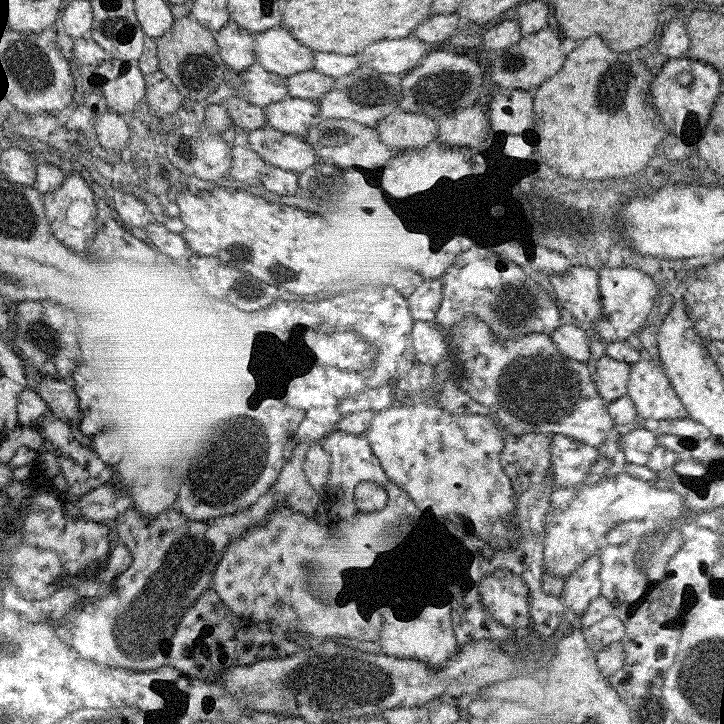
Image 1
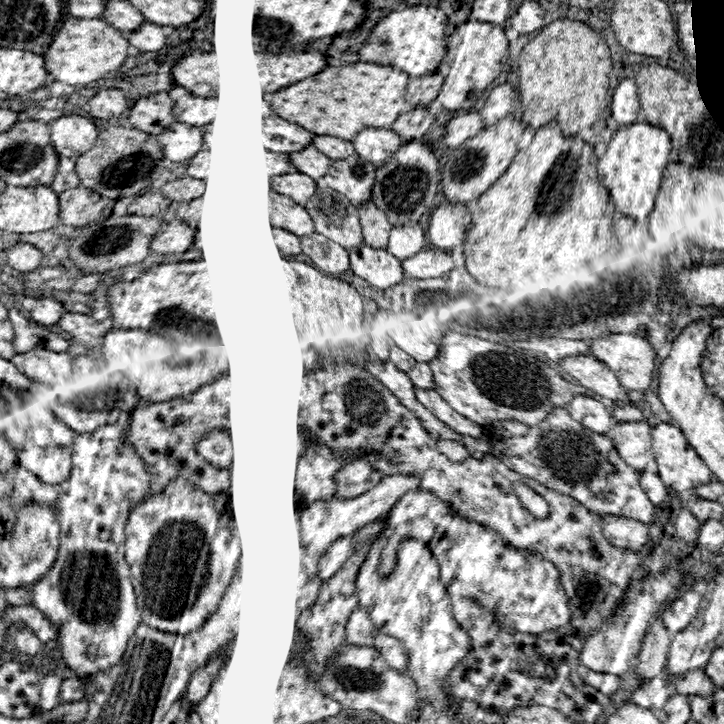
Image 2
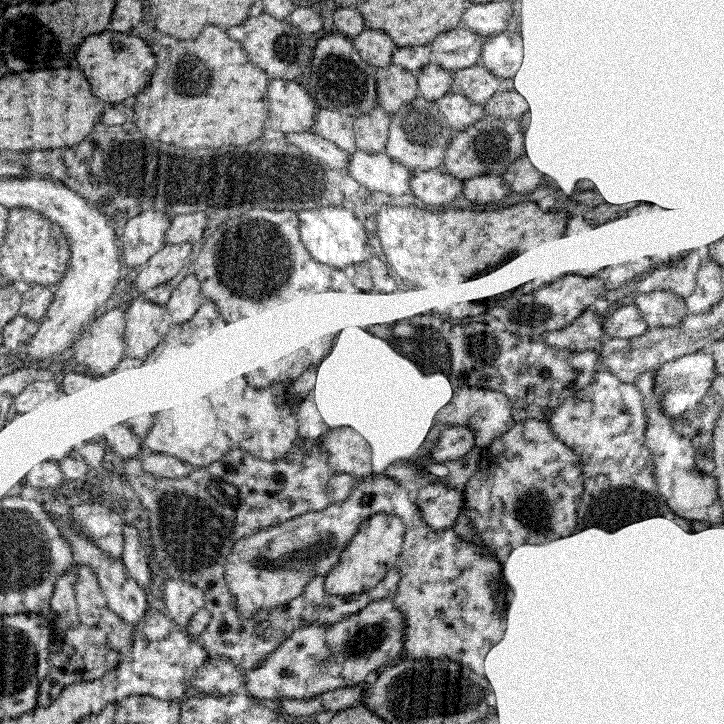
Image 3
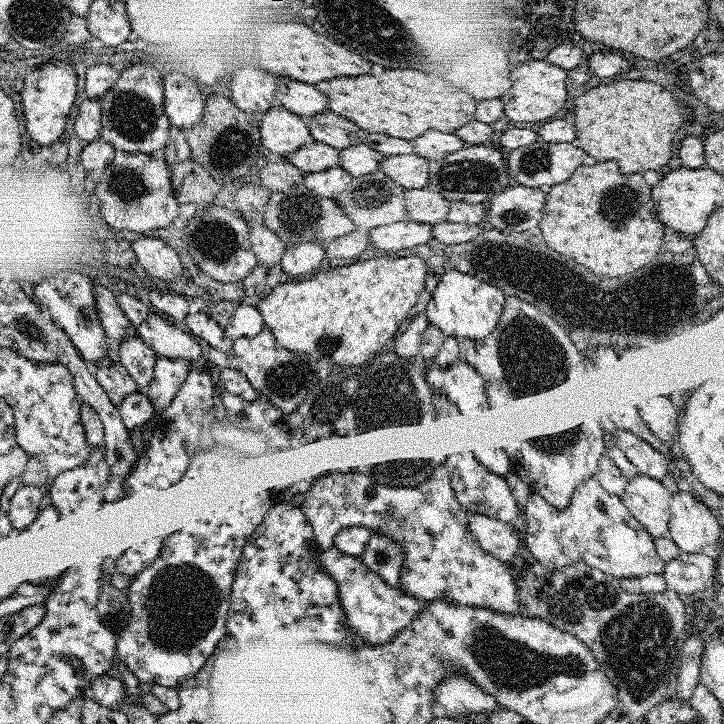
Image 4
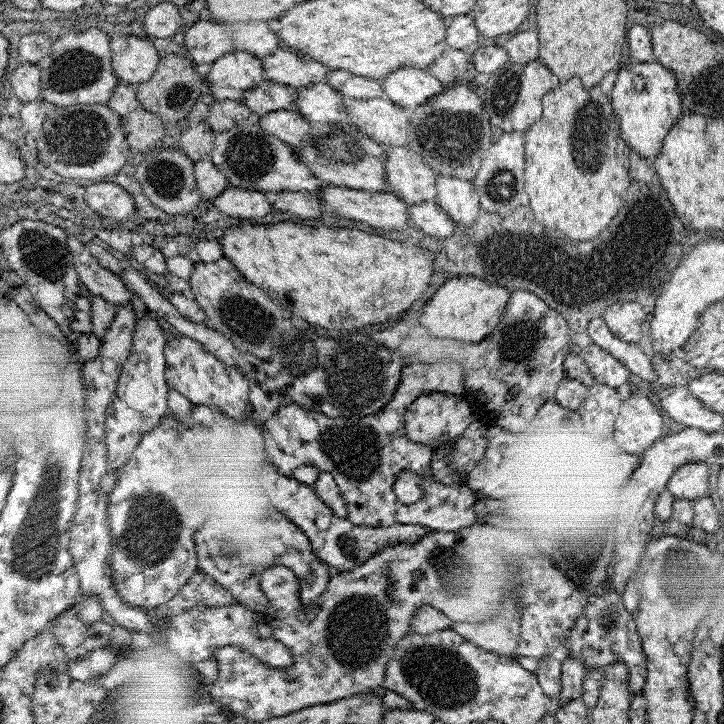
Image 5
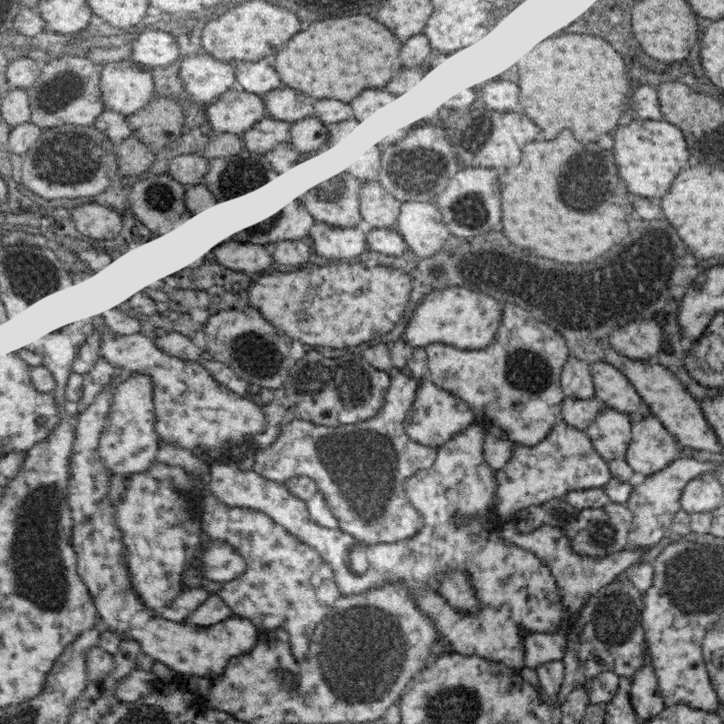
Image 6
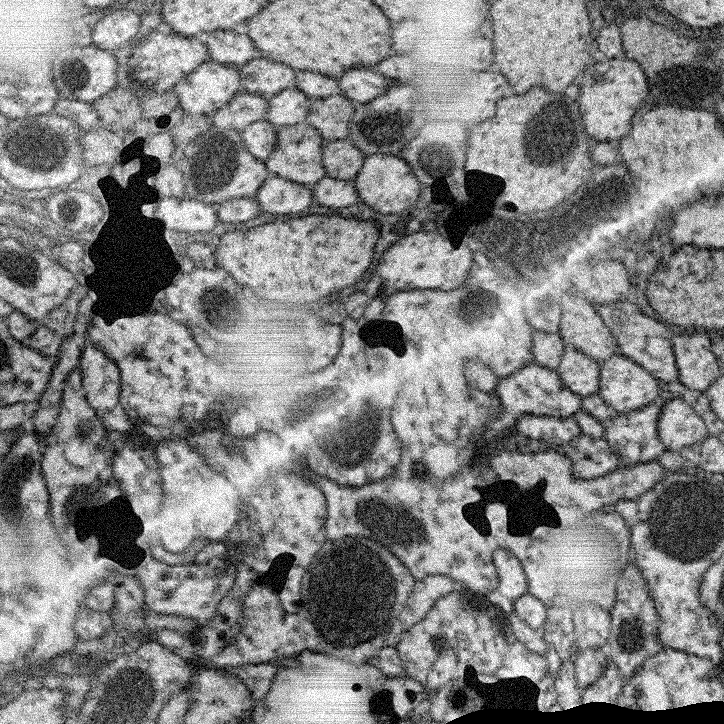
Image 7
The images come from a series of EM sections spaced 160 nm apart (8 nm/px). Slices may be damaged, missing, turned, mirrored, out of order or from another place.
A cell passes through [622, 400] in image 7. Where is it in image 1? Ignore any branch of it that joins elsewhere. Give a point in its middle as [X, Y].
[648, 388]

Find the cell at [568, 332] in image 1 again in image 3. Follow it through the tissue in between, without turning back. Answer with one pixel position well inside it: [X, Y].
[186, 298]

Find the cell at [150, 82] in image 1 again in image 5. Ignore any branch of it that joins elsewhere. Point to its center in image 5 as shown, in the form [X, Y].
[144, 132]

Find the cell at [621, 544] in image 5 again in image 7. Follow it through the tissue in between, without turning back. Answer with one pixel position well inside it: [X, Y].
[640, 428]

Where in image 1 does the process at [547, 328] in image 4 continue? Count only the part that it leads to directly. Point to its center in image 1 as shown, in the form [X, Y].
[479, 284]

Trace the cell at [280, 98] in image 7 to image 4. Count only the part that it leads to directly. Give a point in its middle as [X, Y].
[361, 160]

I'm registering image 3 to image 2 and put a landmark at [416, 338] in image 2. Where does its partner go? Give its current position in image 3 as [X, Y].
[333, 236]

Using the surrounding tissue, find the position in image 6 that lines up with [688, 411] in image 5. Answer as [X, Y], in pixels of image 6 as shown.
[705, 430]

